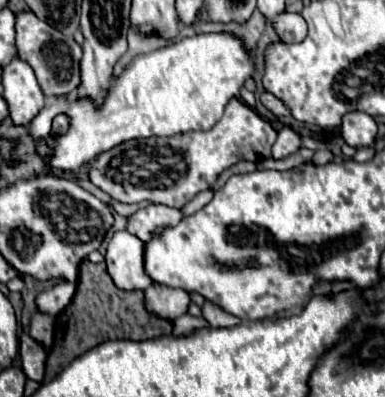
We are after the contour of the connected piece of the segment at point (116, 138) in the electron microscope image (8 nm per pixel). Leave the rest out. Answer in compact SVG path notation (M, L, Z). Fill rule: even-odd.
M231 31L183 37L181 41L135 57L115 79L101 109L95 109L89 99L67 101L65 95L47 97L43 109L31 121L31 135L35 141L49 137L53 117L57 113L67 113L71 117L71 129L67 135L51 139L55 153L47 159L53 167L77 171L99 153L129 139L151 135L169 137L189 129L211 129L221 119L229 99L239 95L239 89L253 71L253 51L249 51L243 45L243 39Z

